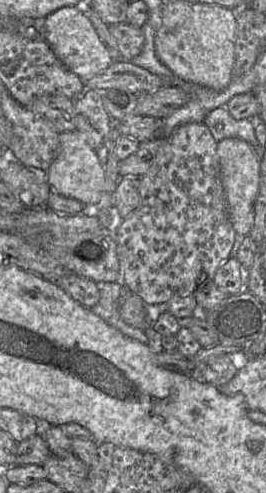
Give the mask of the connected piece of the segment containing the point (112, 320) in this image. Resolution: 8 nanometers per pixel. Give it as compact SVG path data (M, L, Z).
M104 282L97 284L99 287L100 299L91 310L123 335L150 345L145 332L142 329L135 328L125 323L120 315L120 295L123 289L123 283Z

